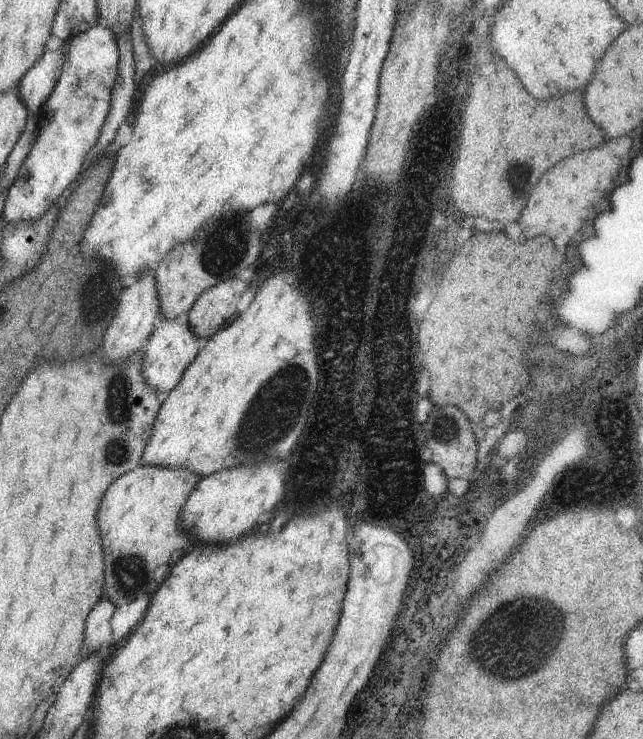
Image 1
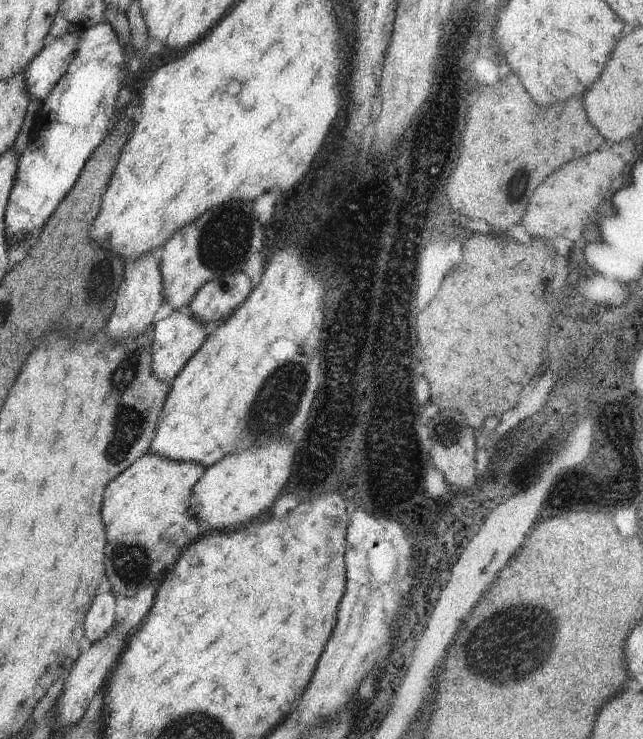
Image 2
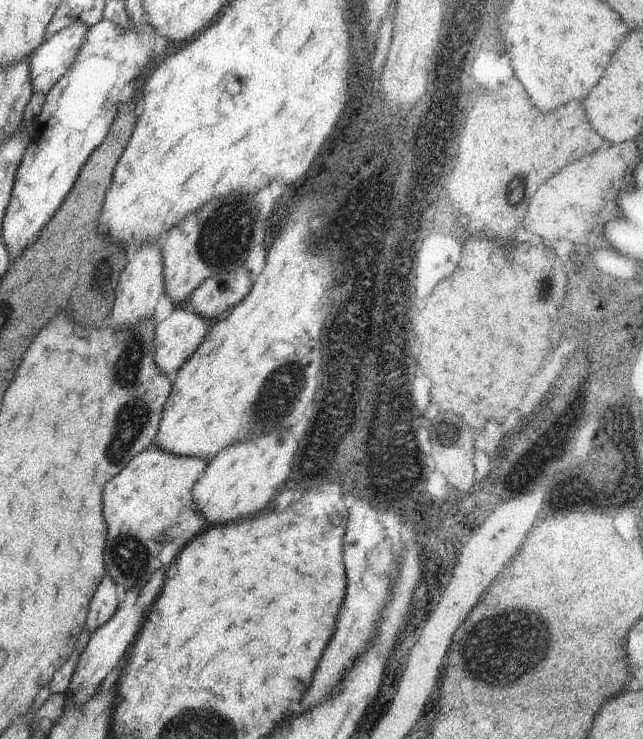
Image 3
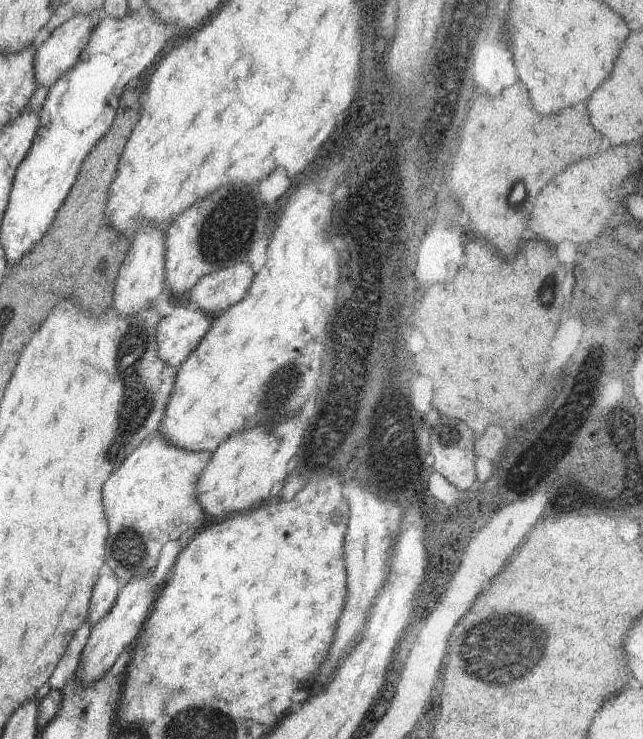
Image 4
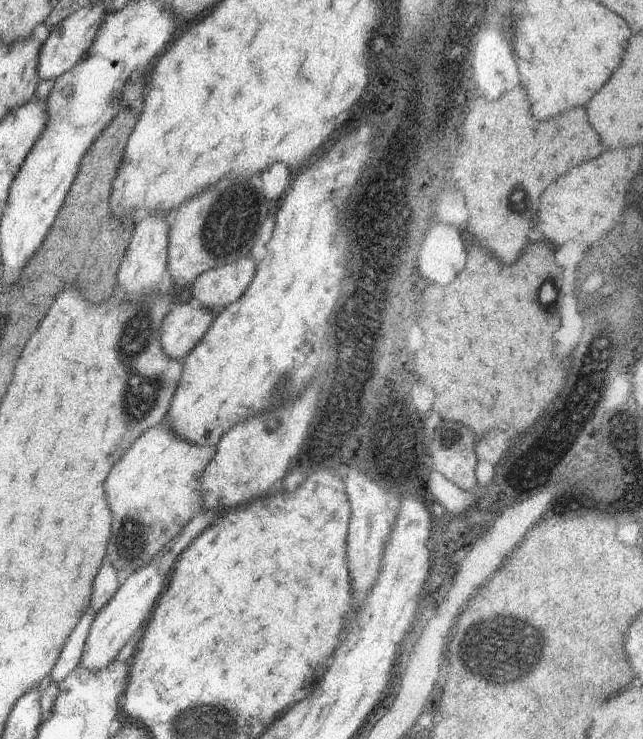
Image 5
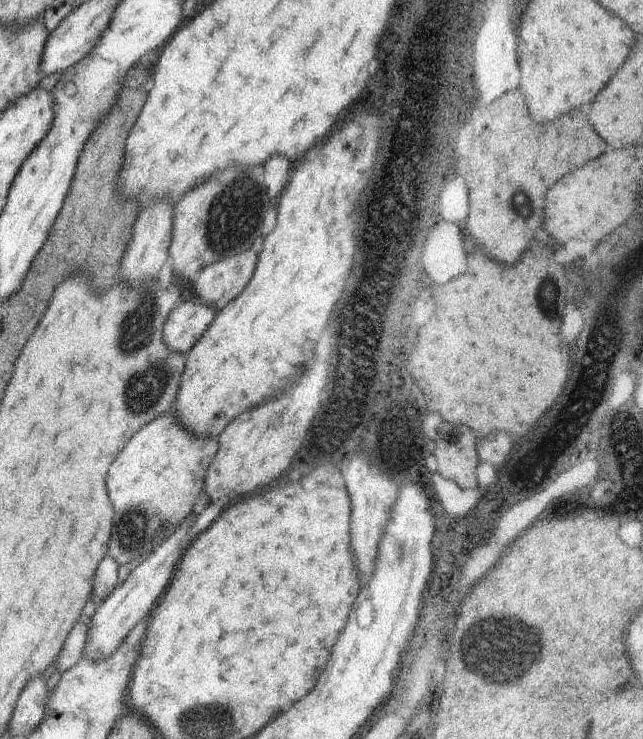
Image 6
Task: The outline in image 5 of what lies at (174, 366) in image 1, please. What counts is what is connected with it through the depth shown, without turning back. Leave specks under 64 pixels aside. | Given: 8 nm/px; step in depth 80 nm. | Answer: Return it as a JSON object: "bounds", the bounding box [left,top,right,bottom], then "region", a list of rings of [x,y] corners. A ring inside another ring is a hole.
{"bounds":[161,303,216,361],"region":[[[195,303],[172,304],[161,320],[161,350],[175,361],[185,356],[201,342],[210,328],[216,312]]]}

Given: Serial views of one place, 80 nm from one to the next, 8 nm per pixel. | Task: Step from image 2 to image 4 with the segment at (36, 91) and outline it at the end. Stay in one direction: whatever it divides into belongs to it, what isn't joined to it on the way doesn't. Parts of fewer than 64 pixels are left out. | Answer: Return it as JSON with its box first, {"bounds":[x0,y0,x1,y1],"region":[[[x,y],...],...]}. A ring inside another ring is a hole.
{"bounds":[33,15,96,87],"region":[[[78,15],[61,24],[51,35],[36,44],[33,62],[38,87],[51,87],[69,68],[89,43],[96,16]]]}

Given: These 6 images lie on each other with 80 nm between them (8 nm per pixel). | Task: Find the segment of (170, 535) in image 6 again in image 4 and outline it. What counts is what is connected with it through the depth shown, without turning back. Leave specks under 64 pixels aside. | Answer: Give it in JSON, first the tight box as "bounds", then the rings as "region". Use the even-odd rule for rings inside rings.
{"bounds":[74,574,158,685],"region":[[[152,574],[144,578],[132,579],[122,584],[114,606],[110,612],[93,627],[81,654],[81,664],[77,668],[74,678],[79,679],[82,685],[91,685],[94,681],[100,680],[119,659],[126,646],[130,646],[142,624],[149,617],[149,612],[155,601],[158,587],[152,587]]]}

